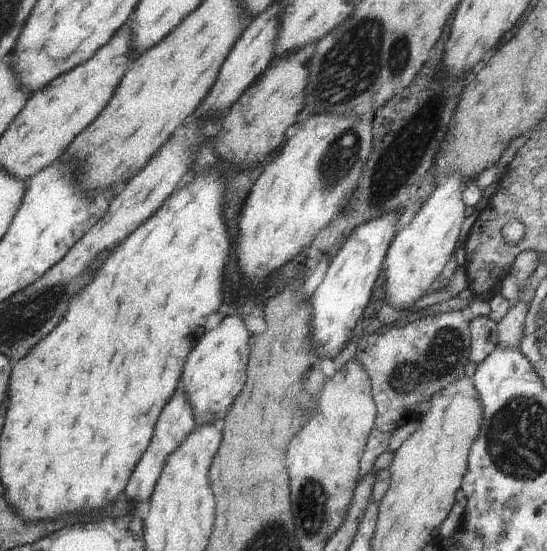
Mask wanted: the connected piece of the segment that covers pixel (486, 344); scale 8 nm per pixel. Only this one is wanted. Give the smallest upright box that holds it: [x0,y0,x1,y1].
[469,316,497,365]

